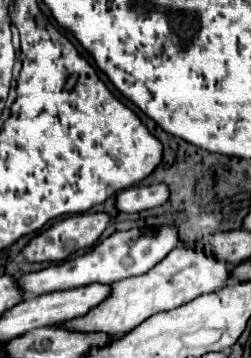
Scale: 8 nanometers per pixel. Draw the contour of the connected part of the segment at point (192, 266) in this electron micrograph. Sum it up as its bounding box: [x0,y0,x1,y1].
[62,244,230,336]

